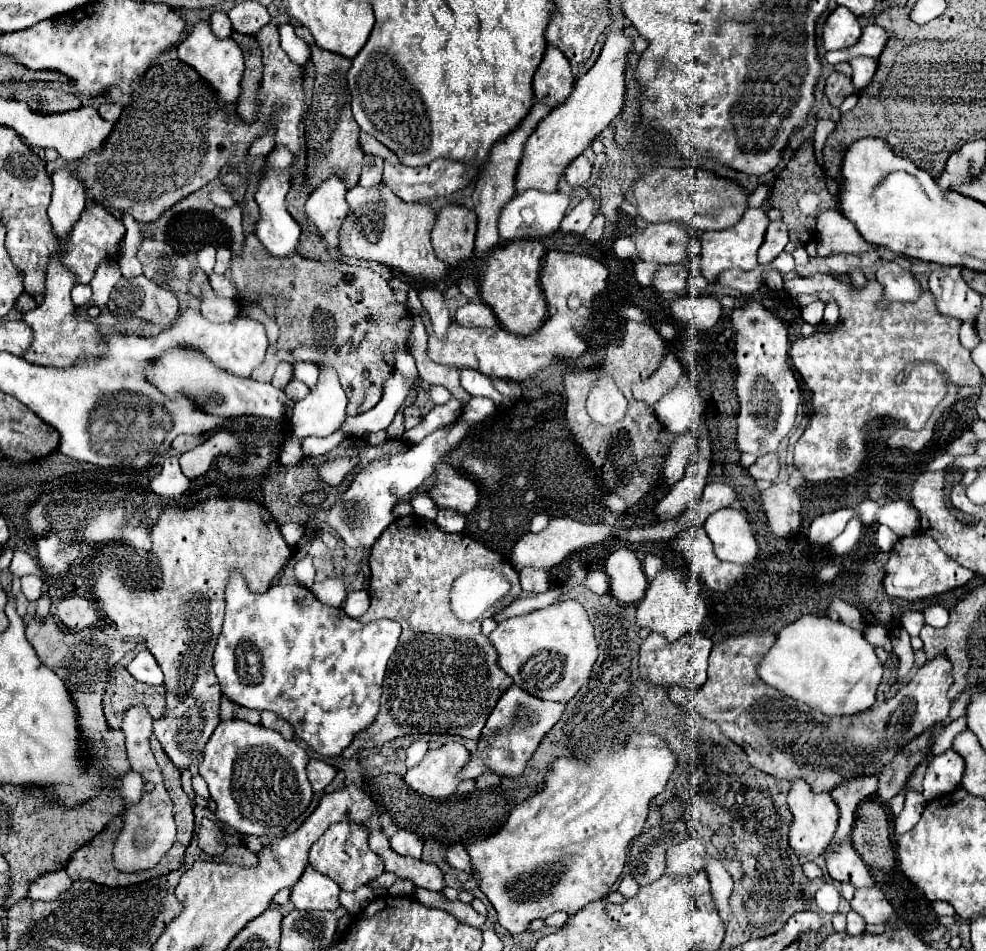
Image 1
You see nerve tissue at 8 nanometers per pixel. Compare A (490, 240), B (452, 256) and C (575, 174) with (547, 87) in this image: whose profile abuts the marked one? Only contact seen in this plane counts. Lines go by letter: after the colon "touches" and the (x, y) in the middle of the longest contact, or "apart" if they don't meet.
A: touches (543, 101)
B: apart
C: apart

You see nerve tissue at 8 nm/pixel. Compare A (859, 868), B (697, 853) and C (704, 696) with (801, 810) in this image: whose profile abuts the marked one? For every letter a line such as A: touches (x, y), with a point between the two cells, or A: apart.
A: touches (826, 846)
B: apart
C: touches (809, 785)

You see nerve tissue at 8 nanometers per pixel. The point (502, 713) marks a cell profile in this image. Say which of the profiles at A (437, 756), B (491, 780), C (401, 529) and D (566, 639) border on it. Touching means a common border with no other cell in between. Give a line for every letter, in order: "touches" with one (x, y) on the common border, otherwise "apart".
A: touches (465, 767)
B: touches (489, 770)
C: touches (492, 710)
D: touches (537, 696)

